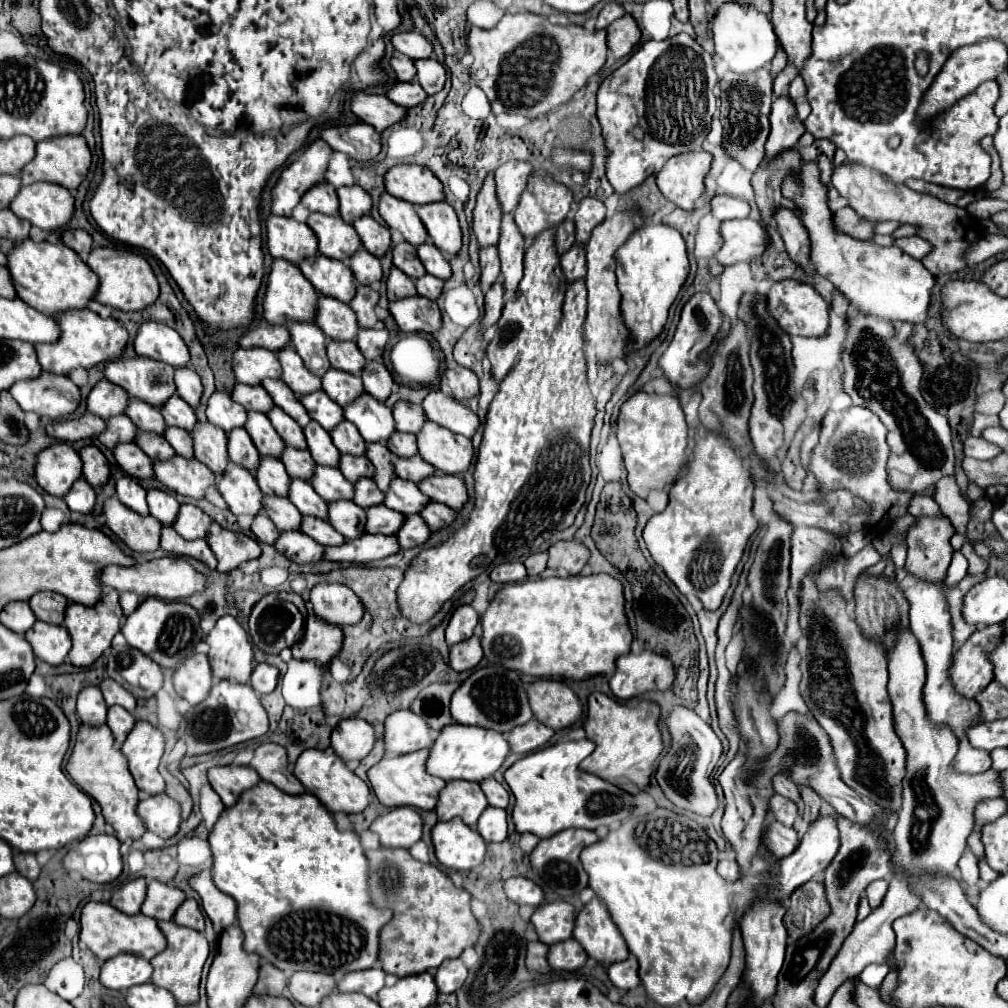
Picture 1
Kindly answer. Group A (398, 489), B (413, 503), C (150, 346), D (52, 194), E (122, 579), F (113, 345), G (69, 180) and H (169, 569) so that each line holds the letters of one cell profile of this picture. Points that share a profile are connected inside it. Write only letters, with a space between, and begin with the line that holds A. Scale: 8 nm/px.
A B
C
D
E H
F
G

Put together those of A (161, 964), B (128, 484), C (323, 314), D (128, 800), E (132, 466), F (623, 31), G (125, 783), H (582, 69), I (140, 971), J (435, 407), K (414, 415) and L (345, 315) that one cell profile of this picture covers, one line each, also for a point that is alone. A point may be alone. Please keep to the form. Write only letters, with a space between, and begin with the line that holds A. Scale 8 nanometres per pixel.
A
B
C L
D G
E
F
H
I
J
K

